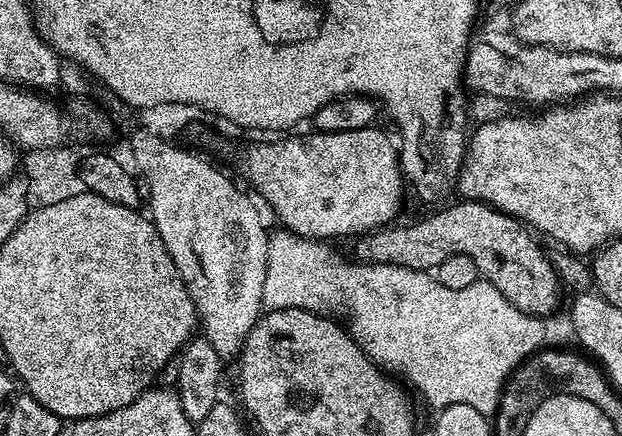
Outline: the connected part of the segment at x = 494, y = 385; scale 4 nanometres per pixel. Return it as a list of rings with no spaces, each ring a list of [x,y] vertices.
[[[273,229],[268,235],[266,284],[262,284],[261,307],[265,311],[302,308],[311,314],[336,316],[344,306],[352,338],[364,353],[383,367],[401,370],[437,411],[445,410],[450,404],[470,404],[470,408],[485,416],[495,415],[510,375],[545,345],[544,326],[540,323],[543,321],[510,304],[494,284],[478,280],[470,284],[470,288],[446,288],[423,270],[389,262],[347,262],[328,246],[331,245],[324,240],[300,238],[291,230]]]

